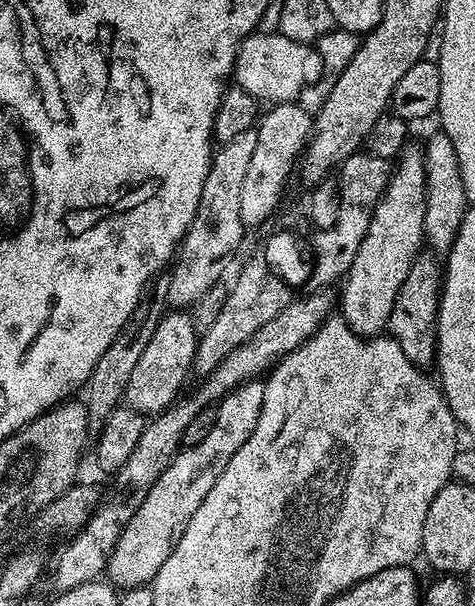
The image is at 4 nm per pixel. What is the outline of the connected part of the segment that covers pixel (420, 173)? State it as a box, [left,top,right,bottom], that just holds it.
[339,145,426,337]

